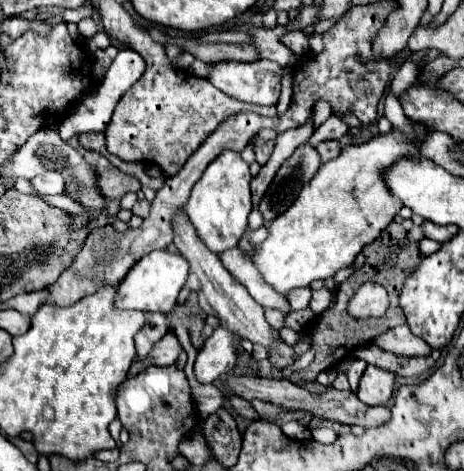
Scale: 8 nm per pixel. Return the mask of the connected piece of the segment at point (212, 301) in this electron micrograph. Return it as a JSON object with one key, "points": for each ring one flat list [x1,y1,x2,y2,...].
{"points":[[179,208,173,216,173,242,177,246,177,250,181,252,183,258,189,260,189,280,179,294,177,305,182,304,187,299,187,294,195,290,199,294,199,306,203,308,205,314,213,314,221,320,221,324,229,330,235,330,241,338,251,340,253,344,263,344,269,348,269,360,275,368,285,368,291,364,293,360,293,348,289,348,287,344,283,344,283,340,279,338,279,334,267,324,265,316,263,316,263,306,259,306,251,294,247,292,247,288,243,284,239,284,221,264,219,256,213,254,197,236,195,226,189,222,187,214,183,208]]}

